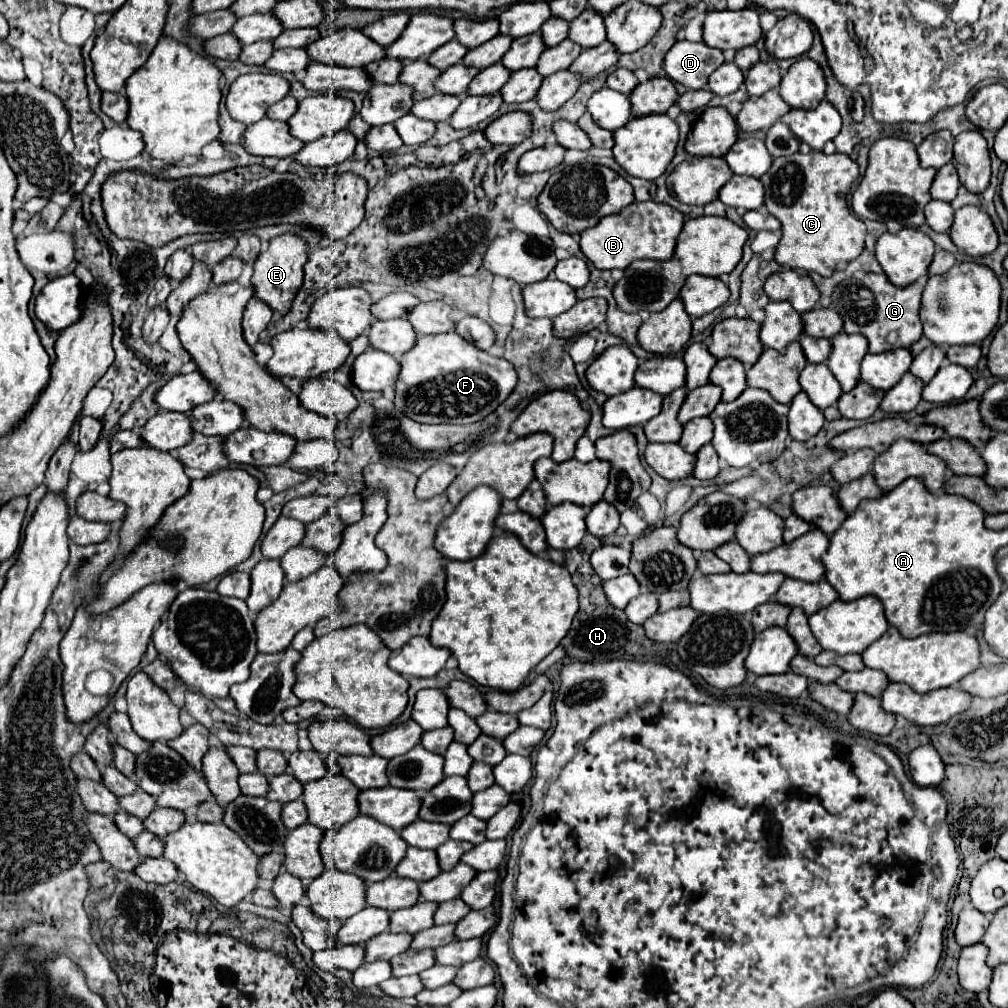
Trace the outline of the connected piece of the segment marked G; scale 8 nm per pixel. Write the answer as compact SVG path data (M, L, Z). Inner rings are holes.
M866 273L862 279L850 277L846 281L842 281L840 285L834 287L832 291L832 309L840 313L842 321L844 321L844 331L846 333L860 333L868 339L870 343L870 353L882 353L888 351L893 347L912 347L920 337L922 337L922 323L918 317L918 309L920 309L920 297L922 297L922 283L912 283L908 287L896 287L888 281L888 277L884 273ZM888 333L895 333L898 335L895 345L890 346L886 337Z

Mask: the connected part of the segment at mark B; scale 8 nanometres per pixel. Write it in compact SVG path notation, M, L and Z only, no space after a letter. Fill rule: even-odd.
M656 201L632 203L624 211L616 213L616 215L602 217L602 221L598 221L598 225L582 231L580 233L580 249L586 255L586 259L590 259L596 267L626 269L636 259L666 261L674 253L676 239L680 235L682 225L684 225L684 215L666 203L656 203ZM630 213L640 213L642 225L628 227L624 223L624 215L630 215Z

